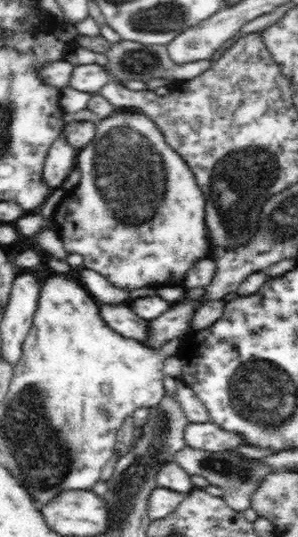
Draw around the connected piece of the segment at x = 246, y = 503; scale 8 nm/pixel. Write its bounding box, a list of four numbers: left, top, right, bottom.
[173,446,273,511]

